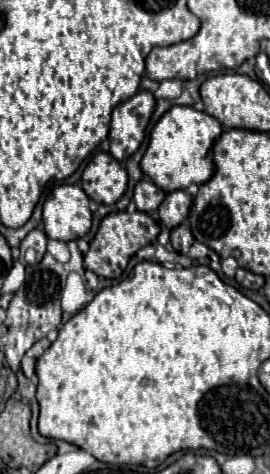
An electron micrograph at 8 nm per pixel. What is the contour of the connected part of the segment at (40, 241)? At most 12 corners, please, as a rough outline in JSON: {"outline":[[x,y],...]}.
{"outline":[[41,229],[29,231],[21,241],[21,261],[29,247],[37,251],[37,261],[45,255],[47,237]]}

